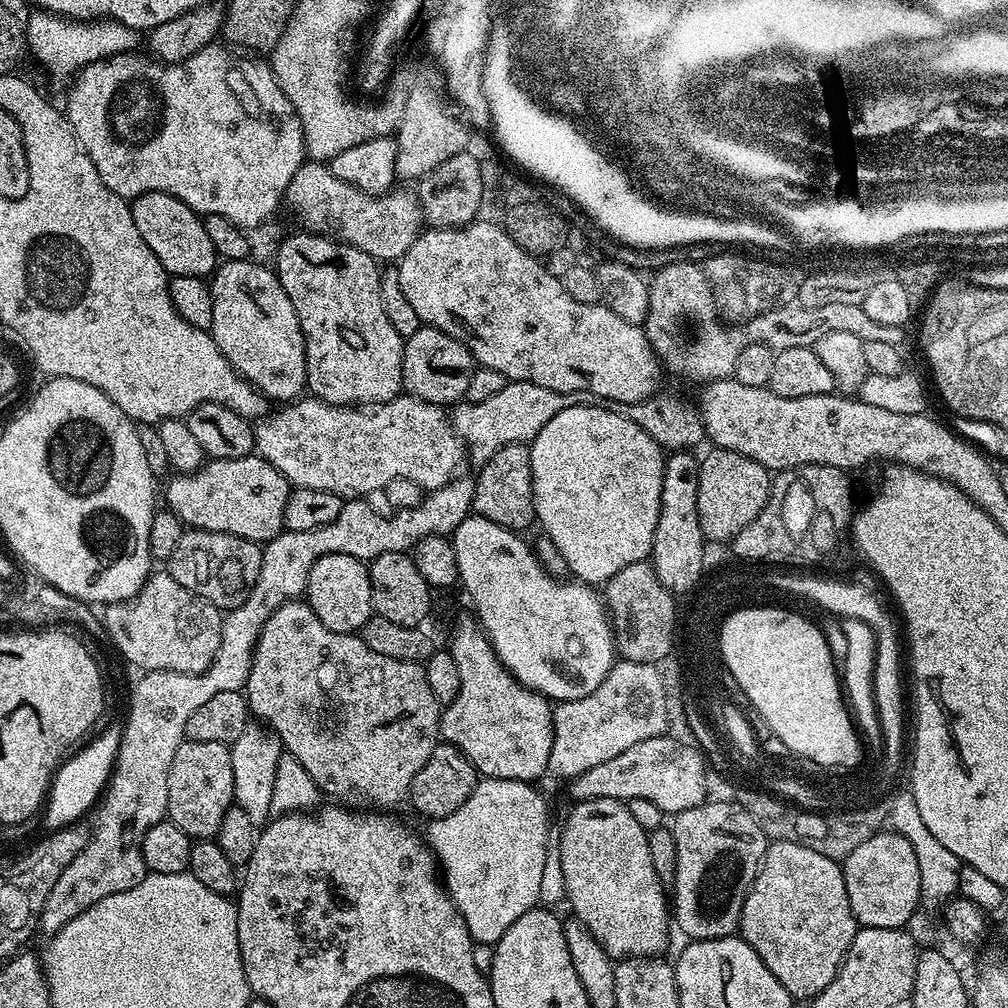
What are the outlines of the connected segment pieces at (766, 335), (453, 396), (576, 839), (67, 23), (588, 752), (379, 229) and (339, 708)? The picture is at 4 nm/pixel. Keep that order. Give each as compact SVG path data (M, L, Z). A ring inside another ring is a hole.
M699 263L697 264L668 264L656 277L651 277L649 286L648 286L648 319L646 321L646 335L648 340L652 343L652 347L663 367L668 368L676 376L681 376L684 380L700 380L699 382L707 382L710 380L727 380L732 376L732 371L734 370L734 362L738 362L738 354L742 354L742 350L746 350L746 346L751 344L764 344L766 347L775 350L776 352L781 352L782 350L792 350L794 348L811 348L820 341L826 334L830 334L834 330L842 330L845 334L854 334L854 330L846 328L840 324L840 298L830 298L830 308L827 306L818 306L818 310L811 312L801 312L800 309L793 307L792 309L787 308L786 310L780 310L775 308L770 310L766 314L761 316L755 316L752 320L743 321L739 324L736 322L725 323L720 315L720 309L716 306L716 299L712 293L712 287L710 282L706 278L703 267Z
M421 325L404 342L403 391L443 408L455 405L467 395L469 378L472 377L475 366L472 354L464 344L450 338L444 331Z
M607 796L579 801L575 807L560 832L560 876L564 879L564 892L572 903L571 915L598 938L608 956L631 958L663 953L660 951L668 944L668 924L670 928L670 896L650 860L648 833L638 826L623 800Z
M36 10L28 17L28 39L30 52L33 52L56 76L68 76L80 71L96 60L107 60L122 52L131 52L142 40L141 33L128 28L116 20L70 20L67 16L57 16L55 12Z
M620 658L604 675L602 686L598 686L594 694L586 694L586 698L577 700L562 700L553 707L553 744L547 769L551 775L566 780L576 779L590 767L654 737L654 732L660 730L654 728L654 720L650 720L650 724L640 718L634 720L634 714L630 714L634 712L630 710L630 698L622 698L622 694L630 690L630 684L634 684L634 668L628 666L628 660Z
M306 160L290 182L286 204L301 216L309 231L338 234L345 244L370 254L377 262L394 262L413 245L425 223L415 195L396 191L369 194L334 176L329 165Z
M303 599L286 600L270 614L266 626L262 626L260 637L256 643L256 649L252 655L250 666L250 678L246 685L246 699L251 715L257 721L263 722L279 738L283 751L293 756L310 774L325 797L333 796L333 801L347 802L352 806L375 806L380 810L388 810L391 804L396 804L400 799L409 795L414 774L426 766L426 758L434 754L437 744L441 743L440 714L442 705L436 699L434 690L430 690L430 682L426 680L424 664L414 662L402 662L398 658L386 658L386 654L374 654L370 646L360 639L359 635L350 632L335 632L326 626L314 614L314 610Z

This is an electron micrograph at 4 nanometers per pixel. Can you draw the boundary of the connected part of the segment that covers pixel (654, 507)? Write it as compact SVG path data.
M599 403L569 404L561 412L554 414L554 418L550 418L550 422L546 422L546 426L542 426L540 433L530 442L530 470L532 471L532 485L534 486L534 510L536 511L538 524L544 527L541 528L543 535L548 536L550 541L557 546L562 557L566 558L566 566L569 573L577 581L600 586L608 581L611 576L618 574L618 570L622 570L639 560L649 559L652 551L654 530L658 526L666 452L665 449L660 447L658 442L654 442L654 438L650 438L650 434L646 434L646 430L642 430L642 426L638 426L623 411L617 410L612 406L599 408L596 404Z

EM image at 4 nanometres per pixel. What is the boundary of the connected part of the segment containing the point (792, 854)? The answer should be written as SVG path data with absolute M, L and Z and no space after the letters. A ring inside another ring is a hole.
M798 842L769 843L758 874L744 899L739 935L766 962L766 970L797 1001L811 1001L834 978L858 925L846 898L843 867Z

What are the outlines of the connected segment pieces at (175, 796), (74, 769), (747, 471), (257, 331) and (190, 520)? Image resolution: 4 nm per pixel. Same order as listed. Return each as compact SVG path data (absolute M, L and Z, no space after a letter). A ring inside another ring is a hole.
M185 739L178 746L178 754L174 754L170 778L166 782L166 794L167 819L174 826L181 828L193 841L216 837L222 826L222 818L226 818L226 810L233 807L236 799L229 745Z
M119 723L104 729L94 740L89 739L77 749L78 752L74 752L57 769L43 813L47 829L55 830L77 823L77 819L84 815L93 803L94 806L99 801L111 779L112 769L115 768L122 732L123 727Z
M713 447L702 456L698 474L698 522L702 526L705 541L736 539L766 506L772 489L773 473L754 458L746 458L734 450Z
M224 260L217 267L210 280L214 302L210 331L230 366L257 392L272 402L292 402L305 391L308 383L302 326L275 271L253 260Z
M258 454L246 458L209 459L196 472L173 475L168 482L168 489L165 492L163 489L162 492L163 503L165 500L168 503L165 504L167 511L173 512L189 529L225 532L257 542L267 542L275 538L279 532L285 531L284 515L290 485L281 472L274 470L274 466L270 466L270 462L266 462Z

